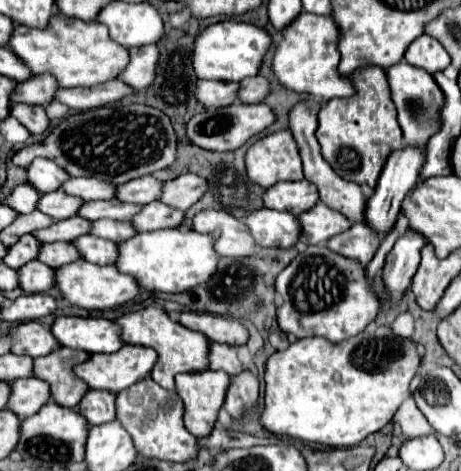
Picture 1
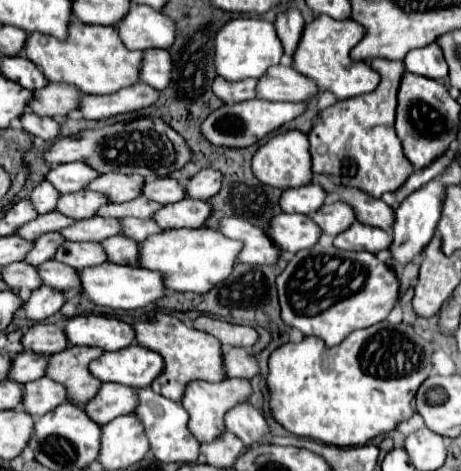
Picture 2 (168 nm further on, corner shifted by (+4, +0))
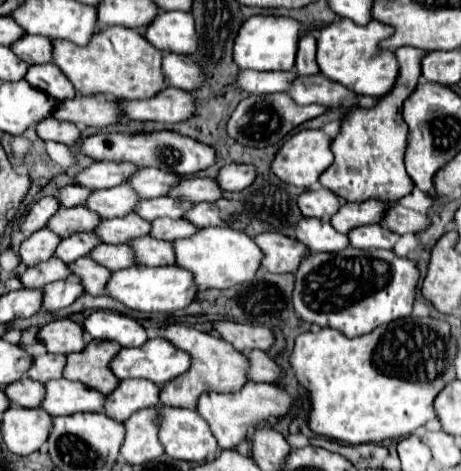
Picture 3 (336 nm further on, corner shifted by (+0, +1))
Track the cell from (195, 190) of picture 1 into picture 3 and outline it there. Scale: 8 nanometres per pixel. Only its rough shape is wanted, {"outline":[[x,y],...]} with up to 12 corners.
{"outline":[[225,165],[219,185],[243,191],[257,179],[253,165]]}

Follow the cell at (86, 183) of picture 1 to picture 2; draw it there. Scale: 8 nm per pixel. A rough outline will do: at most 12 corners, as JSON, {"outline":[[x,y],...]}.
{"outline":[[115,172],[89,182],[85,190],[127,202],[141,194],[143,178]]}

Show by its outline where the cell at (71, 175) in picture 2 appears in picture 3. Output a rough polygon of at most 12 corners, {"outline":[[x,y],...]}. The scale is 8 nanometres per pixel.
{"outline":[[97,161],[77,175],[79,185],[109,189],[125,183],[139,167]]}

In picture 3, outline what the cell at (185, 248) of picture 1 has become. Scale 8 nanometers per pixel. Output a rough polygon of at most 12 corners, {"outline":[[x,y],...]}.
{"outline":[[243,231],[175,241],[199,289],[253,281],[263,251]]}

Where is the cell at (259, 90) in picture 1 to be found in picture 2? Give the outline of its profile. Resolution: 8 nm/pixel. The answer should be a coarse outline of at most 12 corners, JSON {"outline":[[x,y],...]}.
{"outline":[[271,66],[257,98],[305,102],[319,88],[291,66]]}

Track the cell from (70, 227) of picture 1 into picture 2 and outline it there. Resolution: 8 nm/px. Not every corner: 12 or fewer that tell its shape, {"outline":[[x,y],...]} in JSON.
{"outline":[[115,218],[77,220],[59,234],[73,242],[101,242],[119,234]]}

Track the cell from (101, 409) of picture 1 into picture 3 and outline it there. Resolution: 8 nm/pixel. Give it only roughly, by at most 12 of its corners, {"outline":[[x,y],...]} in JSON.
{"outline":[[125,379],[107,395],[105,413],[127,421],[159,403],[161,387]]}

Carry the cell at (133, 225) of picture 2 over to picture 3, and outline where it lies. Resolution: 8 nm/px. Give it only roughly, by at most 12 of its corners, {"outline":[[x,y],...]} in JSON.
{"outline":[[155,219],[151,235],[183,239],[199,229],[185,219]]}

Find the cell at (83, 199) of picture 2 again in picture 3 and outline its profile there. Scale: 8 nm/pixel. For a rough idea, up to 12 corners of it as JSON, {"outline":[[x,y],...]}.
{"outline":[[129,183],[95,191],[85,207],[103,219],[133,213],[141,199]]}

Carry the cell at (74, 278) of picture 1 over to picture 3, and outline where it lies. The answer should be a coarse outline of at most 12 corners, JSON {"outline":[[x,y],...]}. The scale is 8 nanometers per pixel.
{"outline":[[135,265],[111,275],[123,305],[173,313],[195,301],[183,267]]}

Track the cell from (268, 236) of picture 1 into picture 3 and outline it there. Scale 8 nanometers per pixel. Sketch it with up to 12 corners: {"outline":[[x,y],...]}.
{"outline":[[305,217],[297,239],[311,253],[337,253],[349,245],[329,221]]}

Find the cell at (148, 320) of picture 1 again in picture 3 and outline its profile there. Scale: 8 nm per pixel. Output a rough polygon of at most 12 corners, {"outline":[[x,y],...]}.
{"outline":[[187,325],[163,337],[191,369],[161,389],[167,407],[197,409],[203,393],[241,391],[249,361],[231,343]]}

